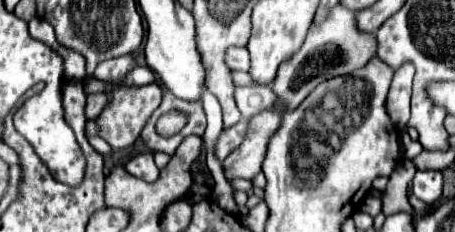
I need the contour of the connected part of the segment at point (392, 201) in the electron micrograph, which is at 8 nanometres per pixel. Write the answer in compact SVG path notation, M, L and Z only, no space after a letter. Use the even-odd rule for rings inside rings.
M408 159L398 161L396 169L390 175L386 191L384 191L384 207L382 207L384 215L398 213L398 211L406 211L406 213L414 215L414 207L408 203L408 195L406 195L412 177L414 177L412 161L408 161Z

